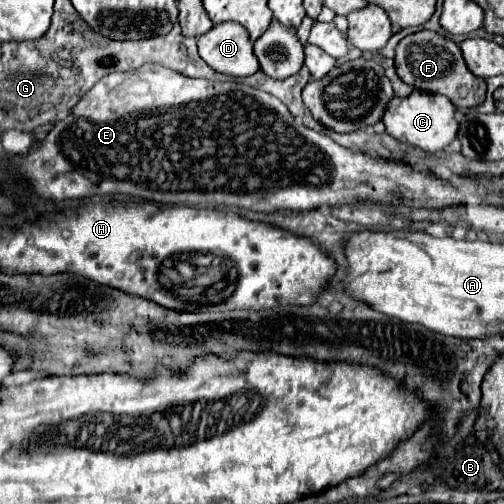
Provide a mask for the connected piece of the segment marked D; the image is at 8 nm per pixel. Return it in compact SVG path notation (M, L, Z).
M236 22L216 24L198 38L200 58L220 74L244 78L260 70L248 32Z

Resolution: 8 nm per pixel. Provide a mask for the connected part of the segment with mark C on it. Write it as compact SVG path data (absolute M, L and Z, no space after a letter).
M414 90L406 98L392 98L386 106L382 122L386 126L386 132L390 136L394 136L396 140L418 146L426 152L440 152L456 138L458 122L454 120L454 112L456 112L456 108L452 106L452 102L446 96Z

